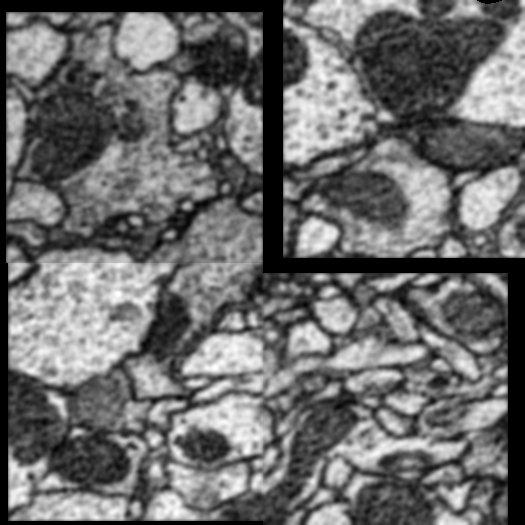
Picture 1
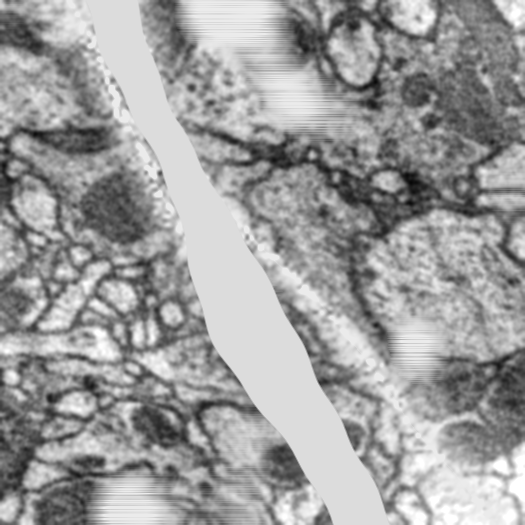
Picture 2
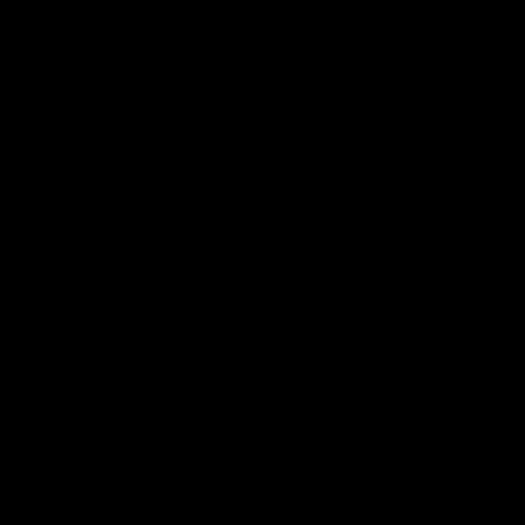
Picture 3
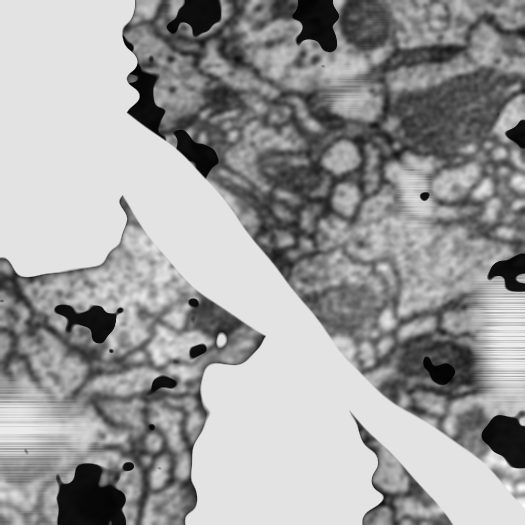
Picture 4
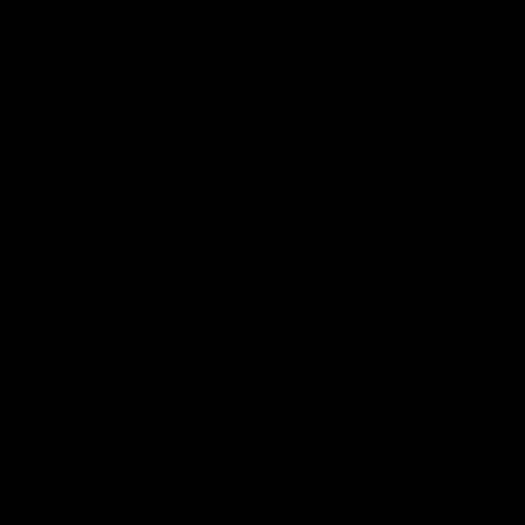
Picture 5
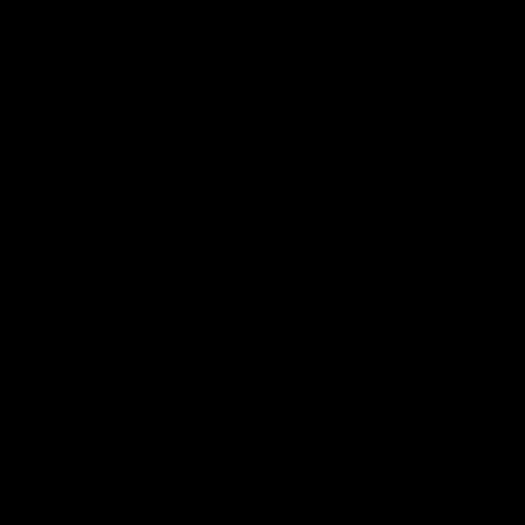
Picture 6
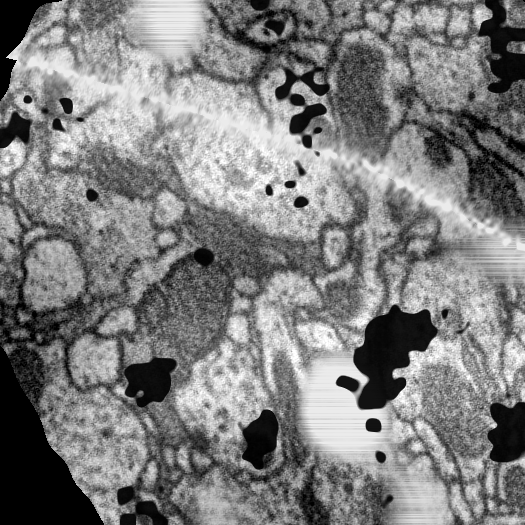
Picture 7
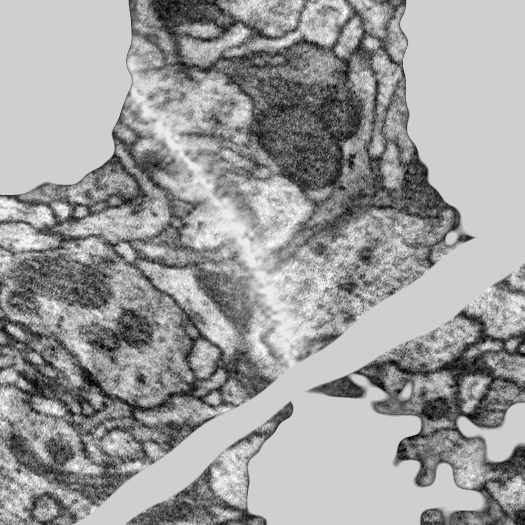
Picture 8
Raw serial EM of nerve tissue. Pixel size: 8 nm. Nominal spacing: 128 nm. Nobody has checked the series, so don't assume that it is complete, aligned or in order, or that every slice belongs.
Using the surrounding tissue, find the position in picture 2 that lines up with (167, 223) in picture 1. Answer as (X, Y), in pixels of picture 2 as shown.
(365, 188)

